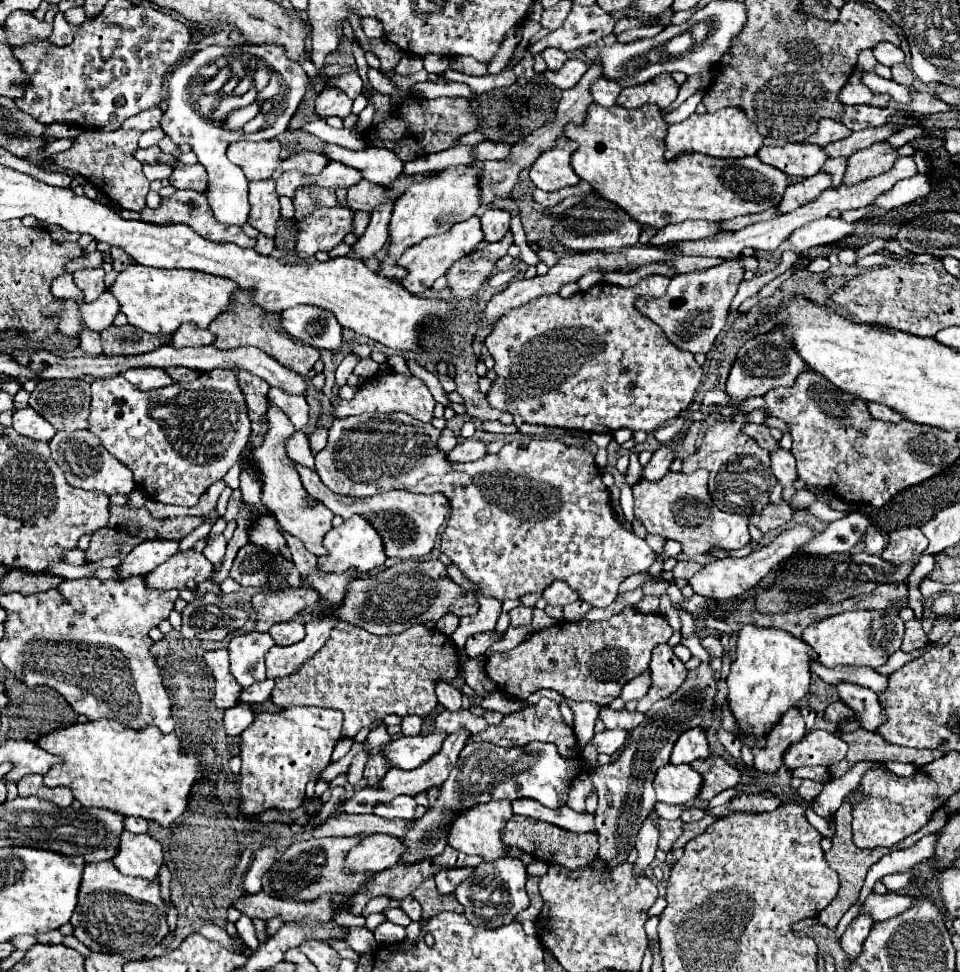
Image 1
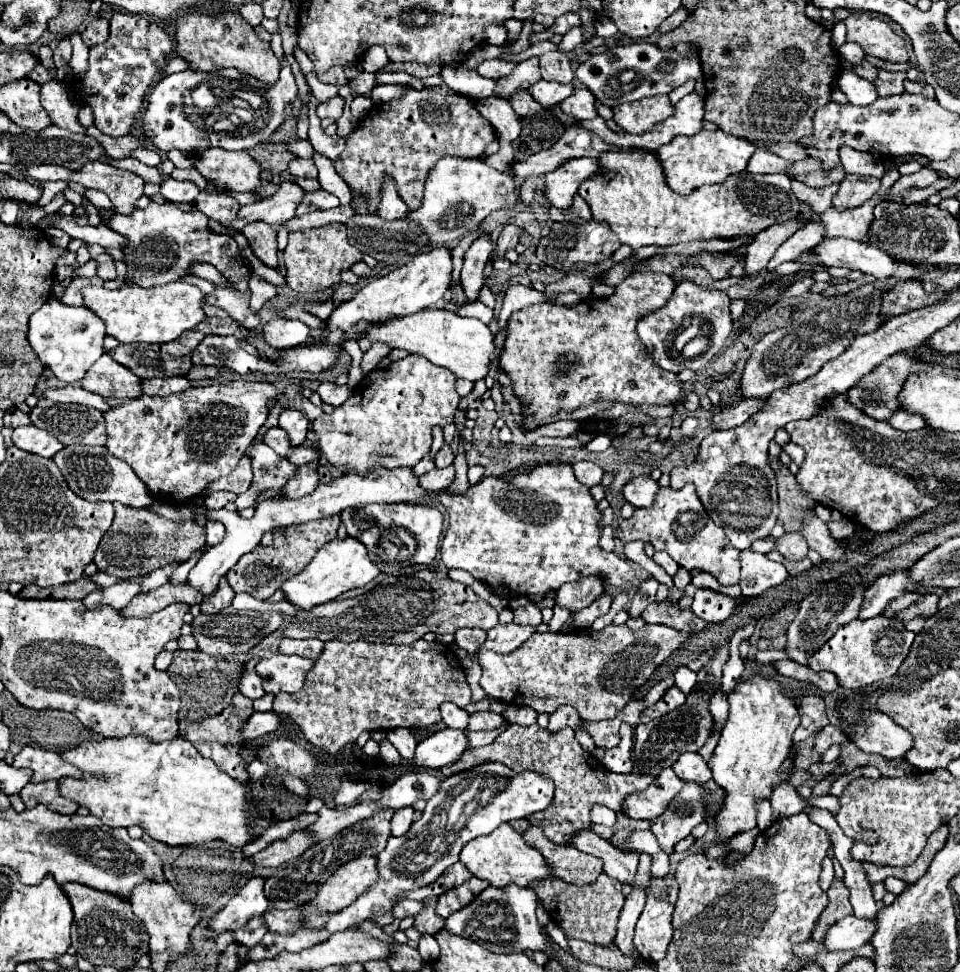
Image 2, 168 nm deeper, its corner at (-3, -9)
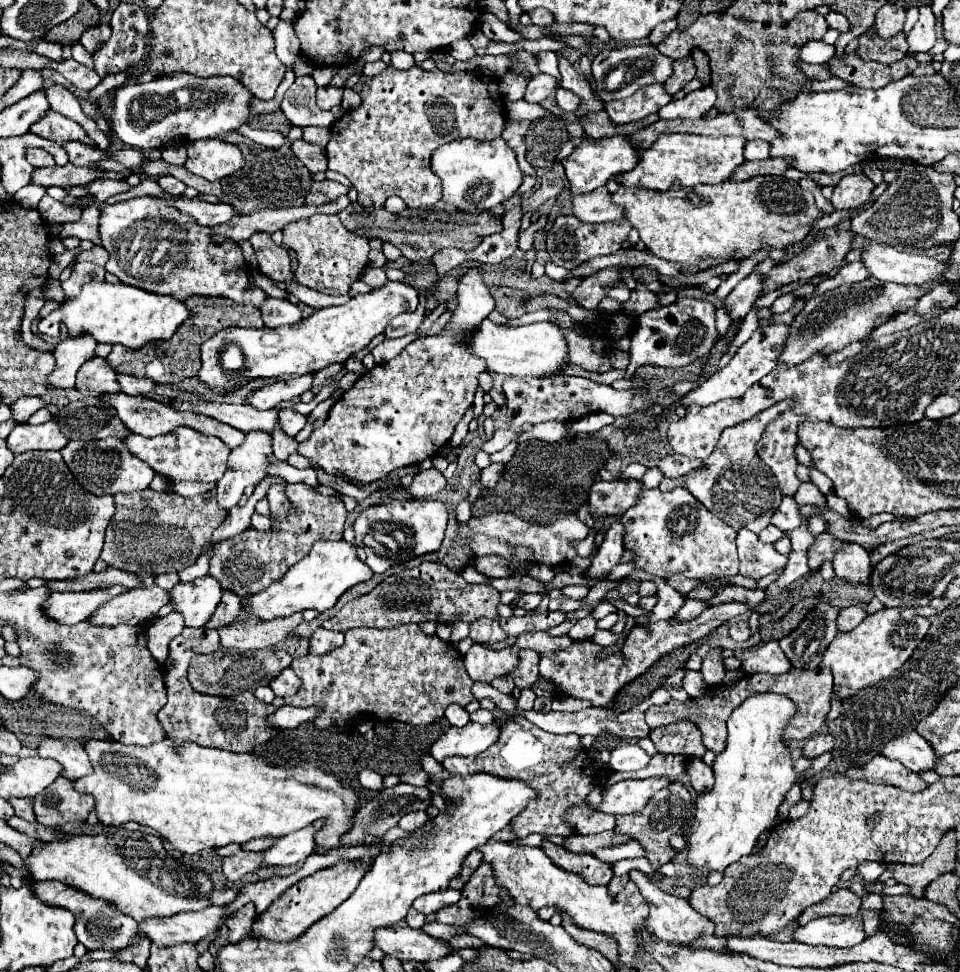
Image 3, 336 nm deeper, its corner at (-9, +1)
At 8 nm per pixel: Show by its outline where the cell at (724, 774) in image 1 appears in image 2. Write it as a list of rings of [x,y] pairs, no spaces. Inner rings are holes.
[[[685,783],[681,795],[677,795],[677,803],[661,815],[661,819],[653,819],[651,831],[657,835],[661,849],[671,855],[677,841],[687,837],[699,823],[709,819],[707,811],[707,795],[709,789],[701,783]]]

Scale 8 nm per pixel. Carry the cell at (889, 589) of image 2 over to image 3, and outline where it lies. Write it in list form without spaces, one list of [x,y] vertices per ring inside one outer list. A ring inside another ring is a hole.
[[[863,603],[863,605],[857,605],[857,607],[843,609],[843,611],[839,613],[839,617],[837,617],[837,631],[839,631],[839,633],[845,633],[845,631],[855,629],[855,627],[867,617],[865,607],[867,607],[867,605]]]

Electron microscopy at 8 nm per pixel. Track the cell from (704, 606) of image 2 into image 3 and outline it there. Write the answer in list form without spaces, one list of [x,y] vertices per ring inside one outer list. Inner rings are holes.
[[[685,599],[685,603],[681,605],[681,609],[675,613],[675,621],[681,623],[681,621],[691,621],[695,617],[699,617],[699,613],[703,613],[703,609],[707,609],[707,605],[699,599]]]

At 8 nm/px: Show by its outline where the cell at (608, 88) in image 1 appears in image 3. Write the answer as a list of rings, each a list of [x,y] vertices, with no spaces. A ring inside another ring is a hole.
[[[557,89],[557,105],[563,109],[563,111],[567,111],[567,113],[571,113],[571,111],[575,111],[575,105],[579,105],[579,97],[573,97],[567,89]]]

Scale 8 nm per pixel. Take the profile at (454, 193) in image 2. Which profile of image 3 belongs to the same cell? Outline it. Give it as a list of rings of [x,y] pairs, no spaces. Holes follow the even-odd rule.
[[[501,137],[493,141],[459,139],[441,145],[441,149],[433,153],[431,169],[441,179],[443,185],[441,199],[463,211],[493,209],[501,205],[505,199],[513,197],[523,181],[523,173],[517,165],[515,151]]]

